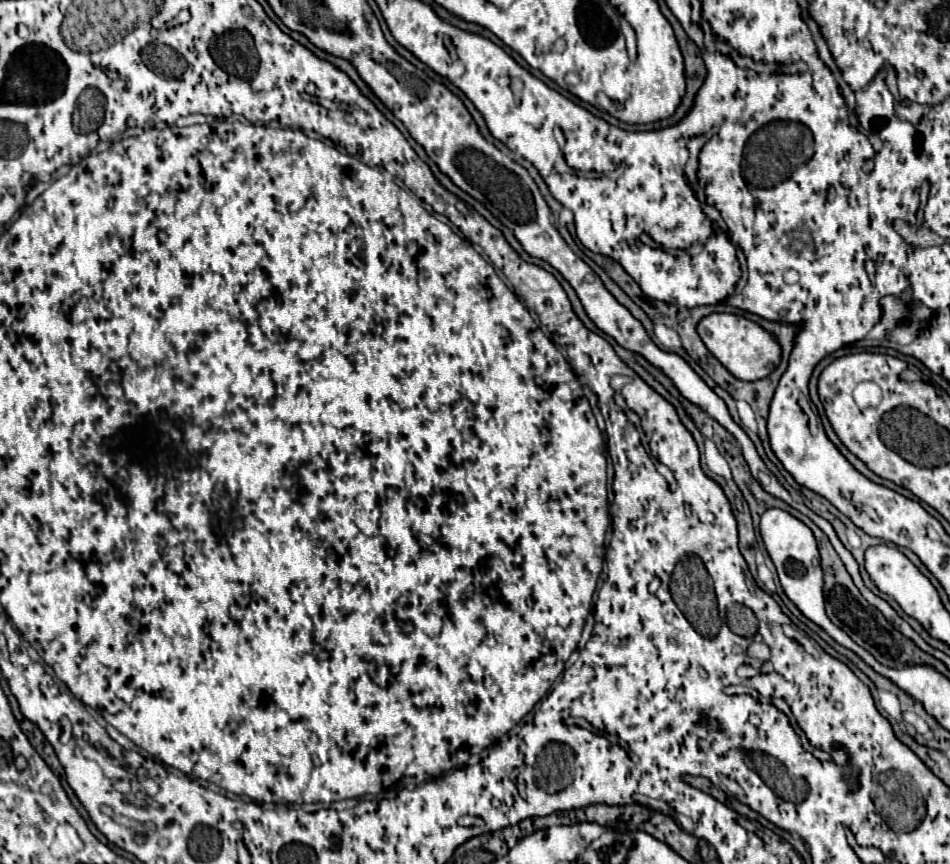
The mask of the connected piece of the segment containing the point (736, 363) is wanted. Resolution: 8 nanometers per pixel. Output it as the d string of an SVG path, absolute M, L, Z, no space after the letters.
M709 314L697 324L697 334L701 336L707 350L739 380L761 380L769 376L781 358L781 348L777 348L777 342L773 336L769 336L763 328L759 328L755 322L735 316L735 314Z

